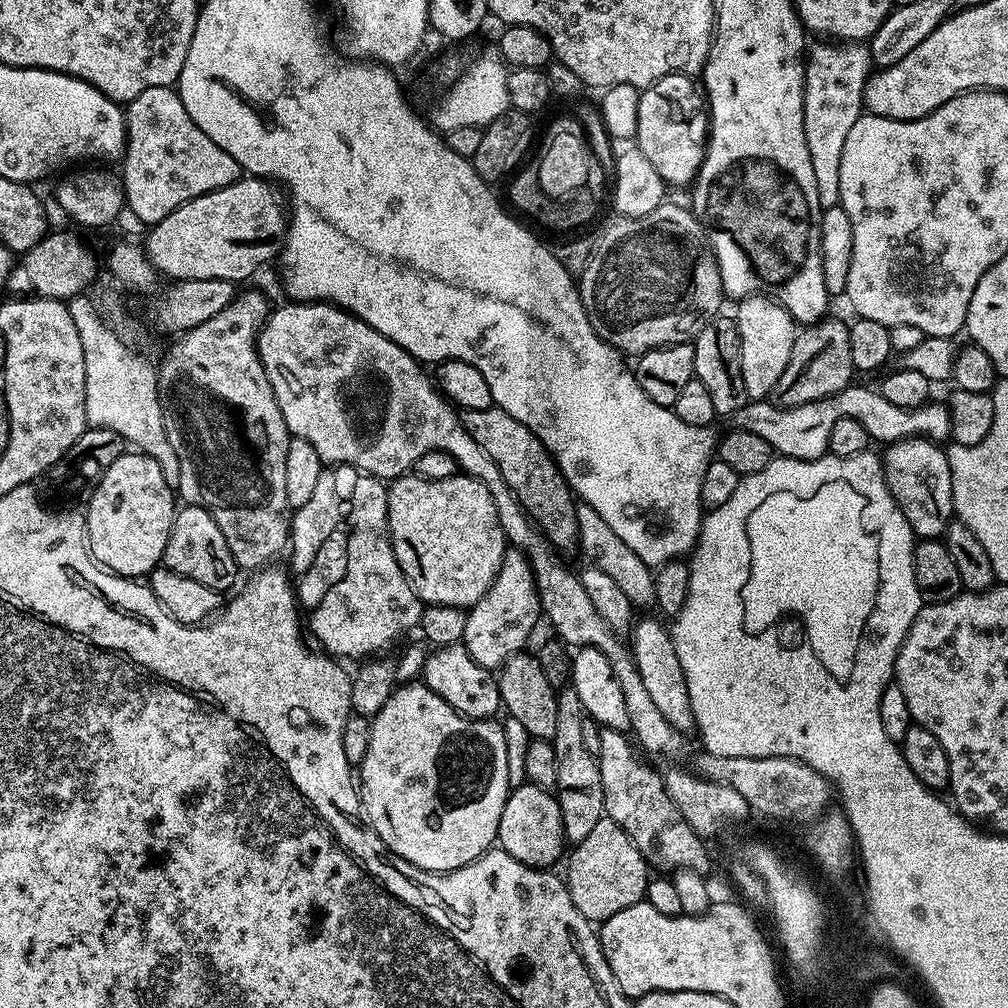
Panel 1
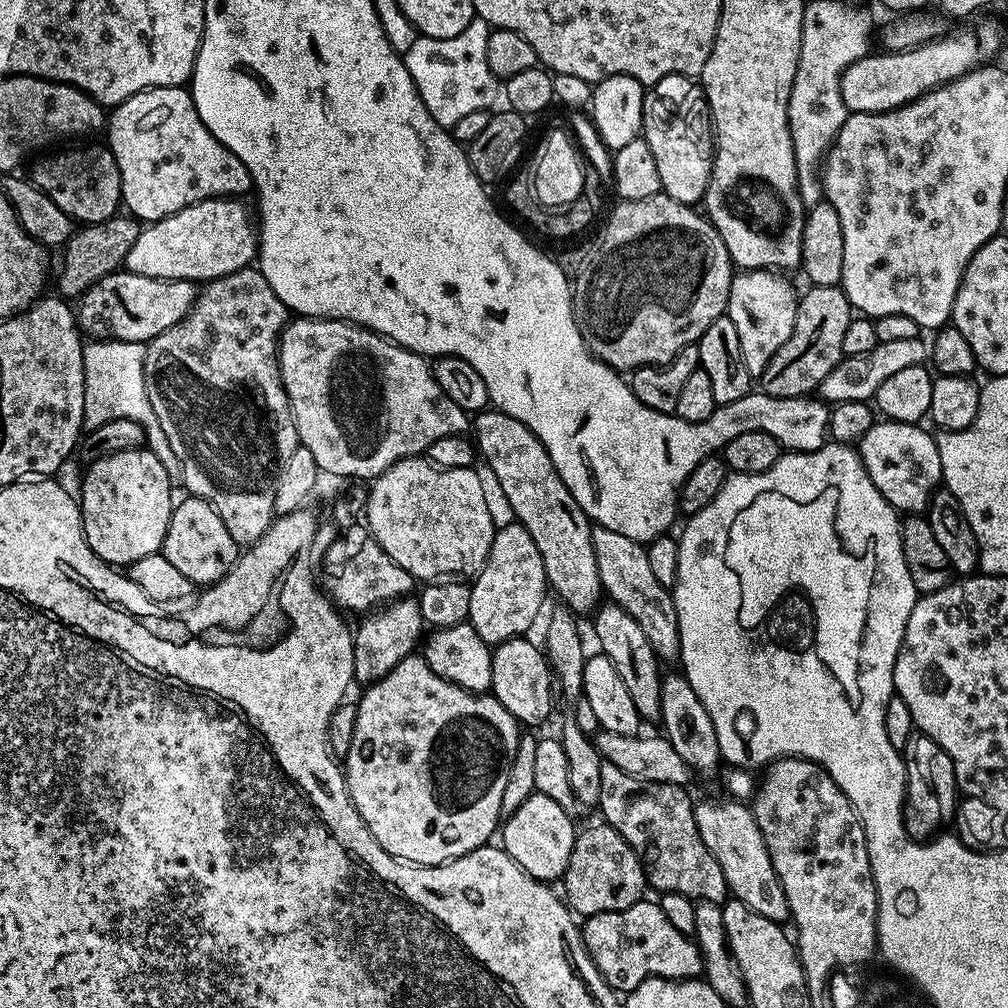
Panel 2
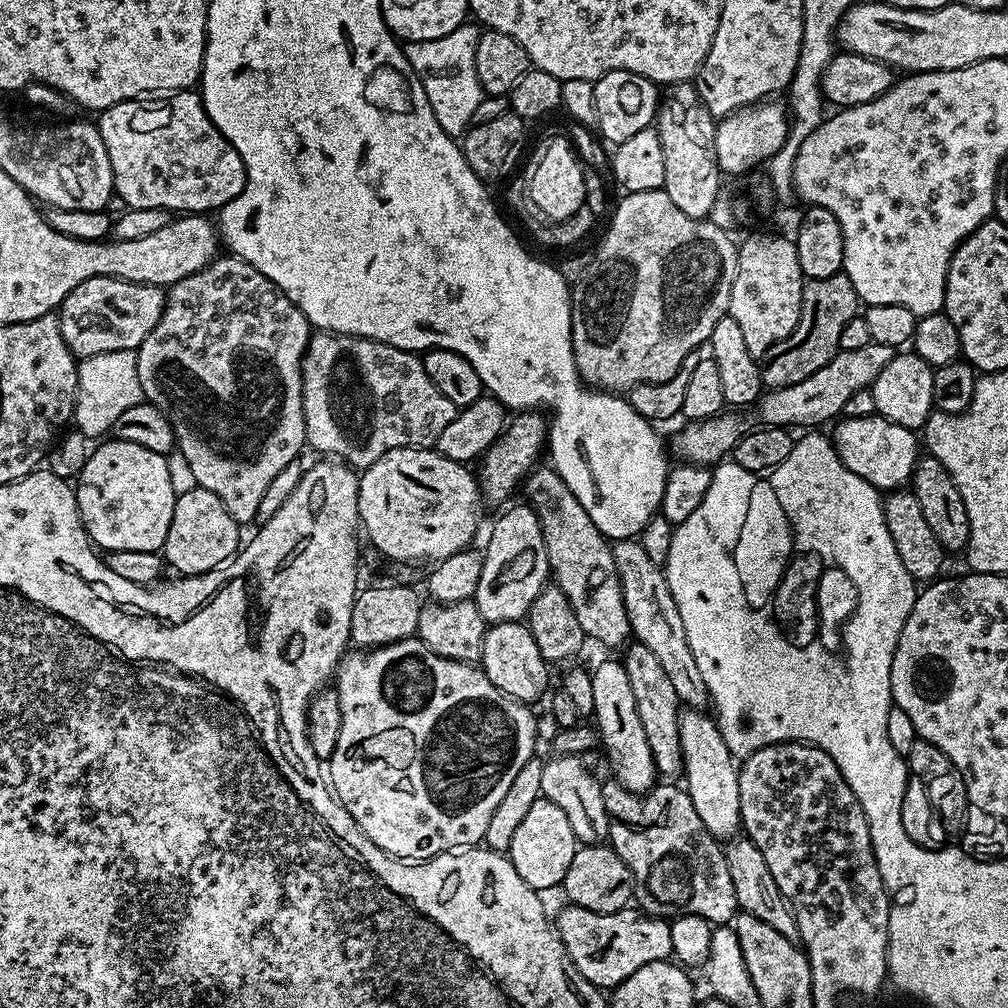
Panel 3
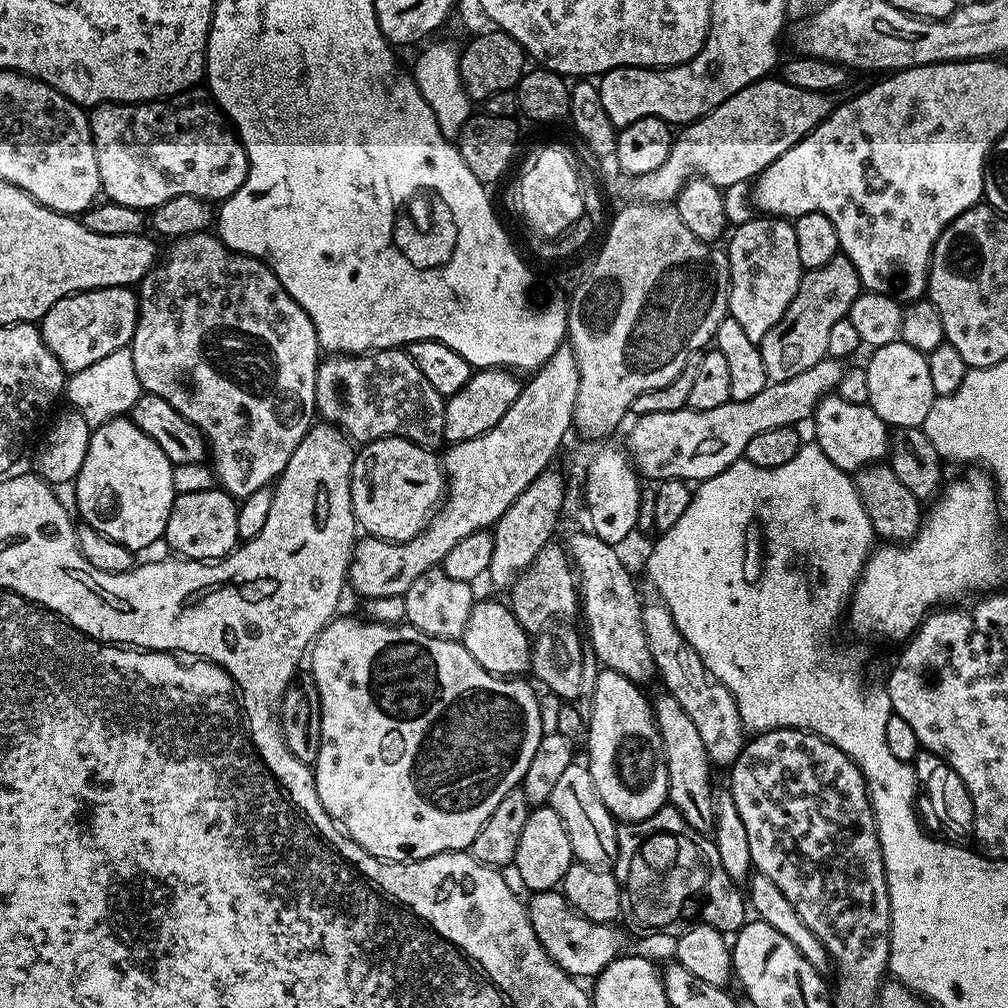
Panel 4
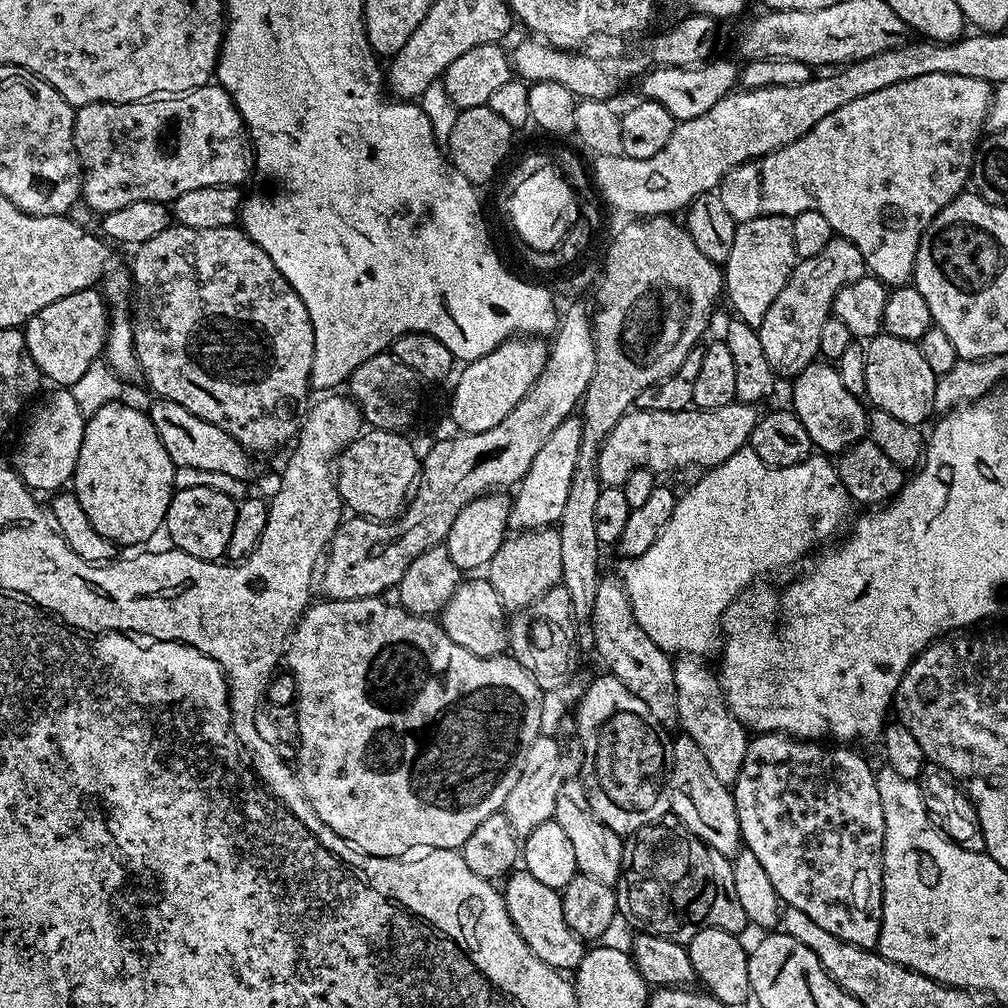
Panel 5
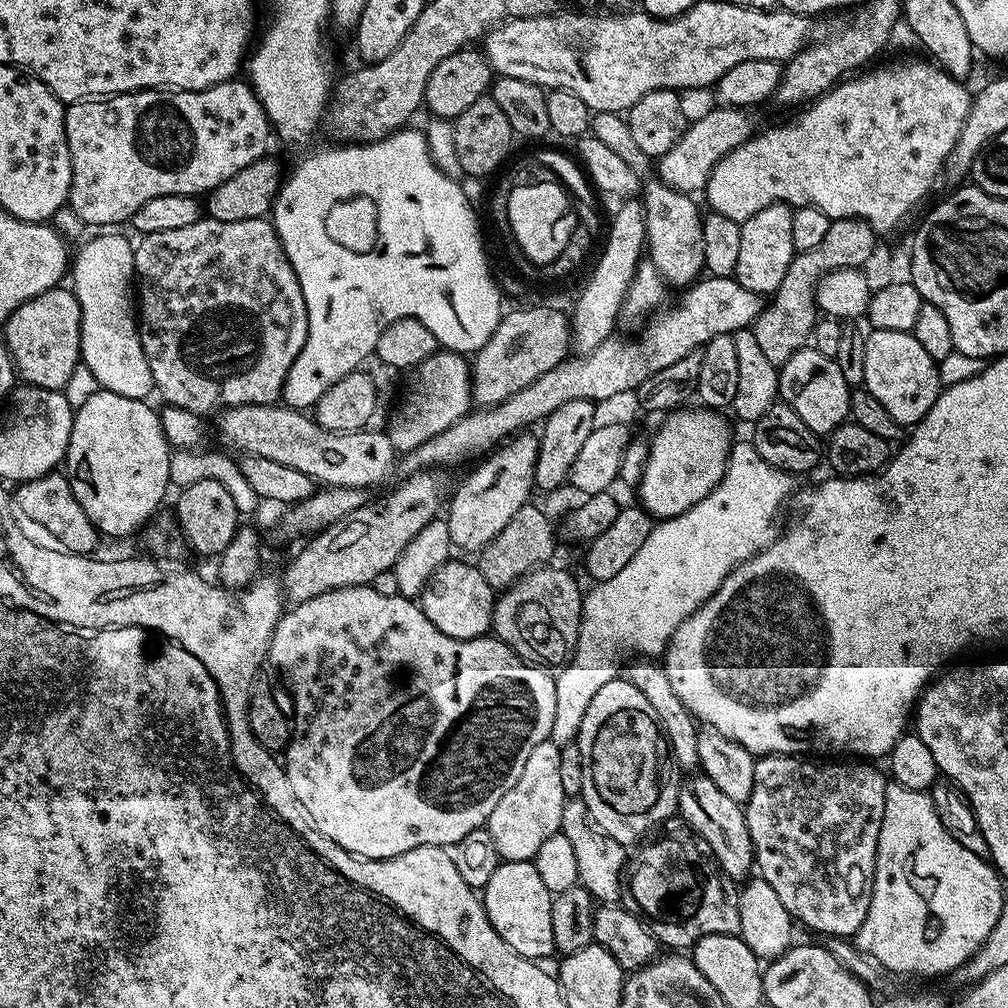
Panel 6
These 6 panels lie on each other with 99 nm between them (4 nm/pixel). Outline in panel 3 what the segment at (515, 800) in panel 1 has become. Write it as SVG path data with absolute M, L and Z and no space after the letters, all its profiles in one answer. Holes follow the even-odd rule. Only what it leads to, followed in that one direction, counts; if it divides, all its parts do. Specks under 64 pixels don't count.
M541 798L534 802L534 806L530 806L526 819L518 825L514 842L510 842L506 855L512 861L514 870L518 870L522 882L531 888L545 890L555 884L556 887L563 885L566 870L570 870L570 858L574 858L577 847L578 841L574 830L570 830L566 813L554 806L554 802Z

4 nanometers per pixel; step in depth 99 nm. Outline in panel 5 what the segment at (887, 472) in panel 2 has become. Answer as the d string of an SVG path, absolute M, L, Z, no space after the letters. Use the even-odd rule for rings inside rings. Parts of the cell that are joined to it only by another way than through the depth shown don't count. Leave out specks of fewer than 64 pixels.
M813 362L801 370L791 381L791 411L806 426L806 434L810 434L813 445L821 453L839 454L865 439L868 431L868 412L863 408L861 397L850 394L846 386L842 386L842 378L835 367L828 362Z

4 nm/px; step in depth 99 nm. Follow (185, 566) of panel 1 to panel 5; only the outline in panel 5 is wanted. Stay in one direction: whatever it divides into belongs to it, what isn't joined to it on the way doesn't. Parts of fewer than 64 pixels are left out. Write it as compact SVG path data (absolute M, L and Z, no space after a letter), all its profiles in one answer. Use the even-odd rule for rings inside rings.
M210 486L175 489L166 510L163 531L168 532L171 547L194 558L219 561L228 551L230 533L234 530L237 501Z

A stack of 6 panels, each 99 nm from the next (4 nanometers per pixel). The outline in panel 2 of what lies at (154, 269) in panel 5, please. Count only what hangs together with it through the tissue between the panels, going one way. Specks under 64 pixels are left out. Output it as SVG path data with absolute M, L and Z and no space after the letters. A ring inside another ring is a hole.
M249 266L238 270L234 274L226 274L217 280L207 281L199 289L194 306L170 330L162 330L154 339L149 340L144 349L144 377L146 378L146 394L150 398L150 406L162 426L166 430L166 438L170 438L170 447L174 454L178 454L178 462L182 462L182 474L184 475L183 487L191 495L210 502L214 510L226 522L226 530L230 530L230 538L234 538L237 546L251 546L266 534L266 530L271 526L276 511L274 510L274 494L278 486L278 478L282 474L282 466L286 466L290 454L298 447L296 439L296 423L292 417L292 407L288 401L288 395L284 389L284 383L280 377L280 357L278 355L278 341L280 333L284 330L284 325L290 319L290 310L274 294L270 282L260 272L259 267Z

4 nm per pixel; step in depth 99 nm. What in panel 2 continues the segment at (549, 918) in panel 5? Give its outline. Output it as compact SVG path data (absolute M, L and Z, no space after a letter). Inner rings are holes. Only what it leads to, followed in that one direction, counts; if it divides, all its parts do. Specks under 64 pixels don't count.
M641 902L621 912L607 912L587 917L582 924L584 949L590 954L602 978L617 993L634 991L648 976L661 976L667 980L687 980L688 940L683 932L674 930L659 903Z

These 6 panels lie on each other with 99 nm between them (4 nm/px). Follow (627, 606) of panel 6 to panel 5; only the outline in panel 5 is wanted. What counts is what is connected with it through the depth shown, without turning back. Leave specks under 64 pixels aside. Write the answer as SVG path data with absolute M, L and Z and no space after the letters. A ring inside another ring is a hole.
M745 446L739 448L734 454L730 454L730 458L726 458L726 462L722 462L716 468L707 469L701 476L704 477L685 496L681 495L677 499L674 514L670 518L670 522L666 522L662 534L658 534L654 546L650 546L650 550L646 550L646 554L635 557L629 563L632 565L625 570L624 576L622 575L622 583L630 598L634 618L638 618L642 630L646 630L646 634L650 634L650 642L654 642L662 651L669 654L702 654L700 652L710 651L712 639L715 636L717 639L724 611L732 605L732 601L735 600L739 592L743 588L747 588L757 578L767 577L764 576L767 572L776 572L779 568L784 568L787 564L802 559L815 544L821 543L820 545L823 545L828 542L823 542L823 540L830 539L843 526L844 519L848 516L848 504L850 505L848 491L842 486L835 463L824 454L813 454L808 459L798 462L798 466L771 468L761 462L758 454L754 454L751 447Z

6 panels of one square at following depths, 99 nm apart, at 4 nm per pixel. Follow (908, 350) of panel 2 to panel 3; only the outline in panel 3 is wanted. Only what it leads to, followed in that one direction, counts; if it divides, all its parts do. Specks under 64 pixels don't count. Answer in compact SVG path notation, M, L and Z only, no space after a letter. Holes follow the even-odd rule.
M867 344L859 350L846 350L837 352L822 370L810 374L802 382L794 382L794 386L782 386L765 391L758 401L760 408L759 423L764 426L793 426L801 424L804 430L808 430L811 424L824 424L827 420L835 421L841 415L847 400L858 390L866 390L872 387L872 383L882 374L886 362L890 362L894 350L890 346L881 344Z

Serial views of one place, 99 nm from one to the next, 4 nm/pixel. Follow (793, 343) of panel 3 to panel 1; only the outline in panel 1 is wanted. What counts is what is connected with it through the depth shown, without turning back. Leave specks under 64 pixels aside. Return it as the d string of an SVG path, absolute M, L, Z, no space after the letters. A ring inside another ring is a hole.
M831 318L818 320L797 331L794 350L790 350L790 362L786 362L786 370L782 370L782 378L778 378L770 400L779 408L818 402L849 387L853 383L852 376L854 369L850 358L848 324Z

